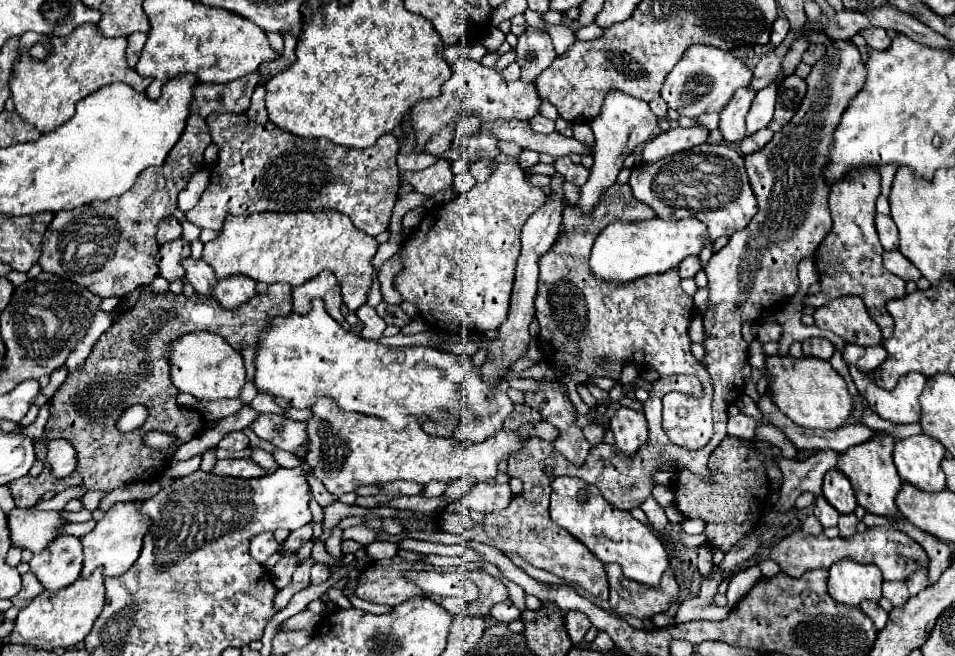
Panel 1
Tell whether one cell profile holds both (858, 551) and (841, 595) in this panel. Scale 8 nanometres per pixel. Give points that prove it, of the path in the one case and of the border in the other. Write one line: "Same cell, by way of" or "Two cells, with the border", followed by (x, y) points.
Two cells, with the border (828, 570), (835, 563), (843, 561), (843, 559), (852, 559), (855, 563), (877, 566), (881, 570), (884, 582)

